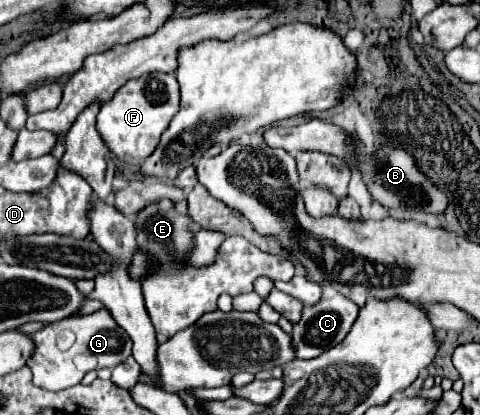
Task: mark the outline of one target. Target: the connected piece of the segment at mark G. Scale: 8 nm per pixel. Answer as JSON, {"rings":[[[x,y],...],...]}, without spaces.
{"rings":[[[102,309],[90,315],[74,315],[58,323],[46,323],[40,331],[32,333],[34,353],[26,361],[34,375],[34,385],[46,391],[60,391],[78,385],[88,371],[94,369],[114,369],[132,355],[132,343],[126,331],[114,323],[110,311]]]}

